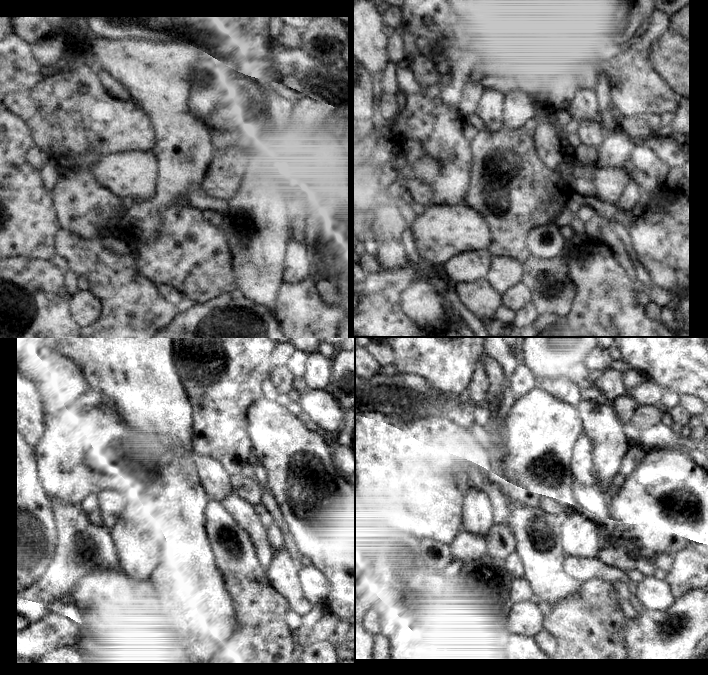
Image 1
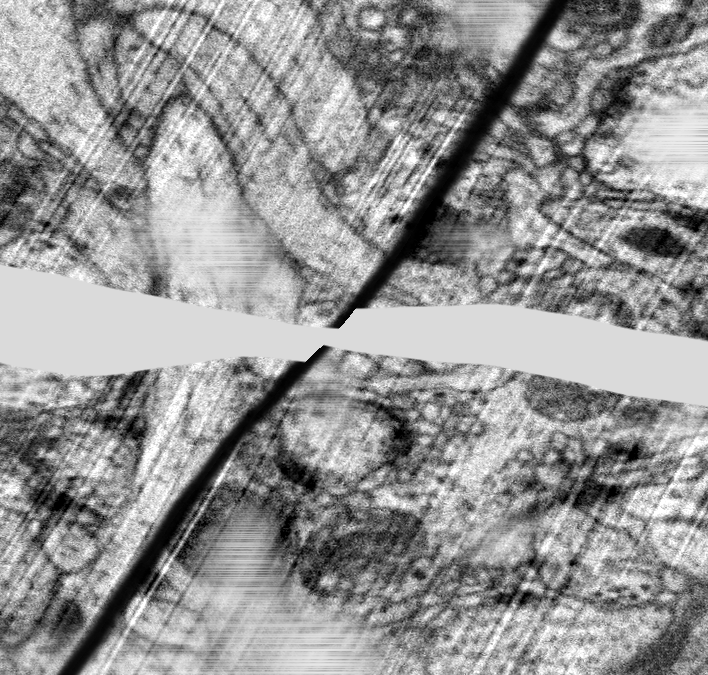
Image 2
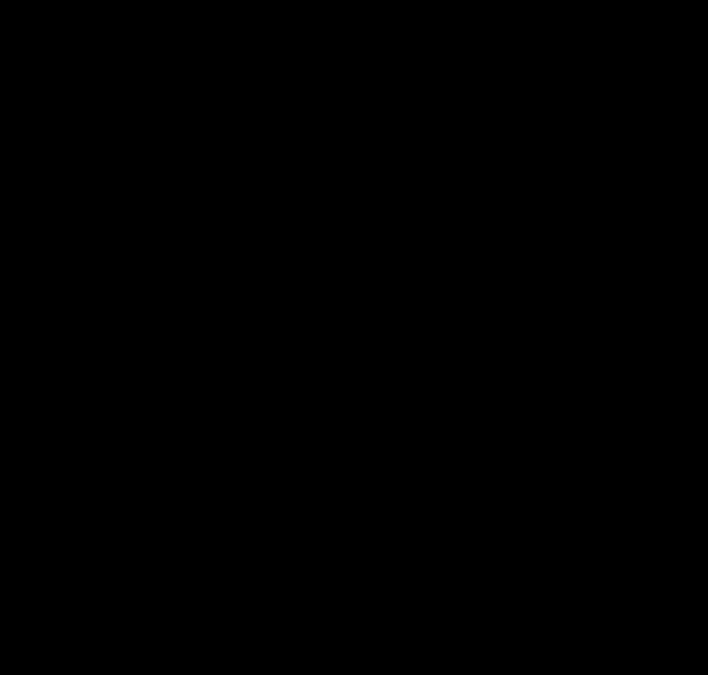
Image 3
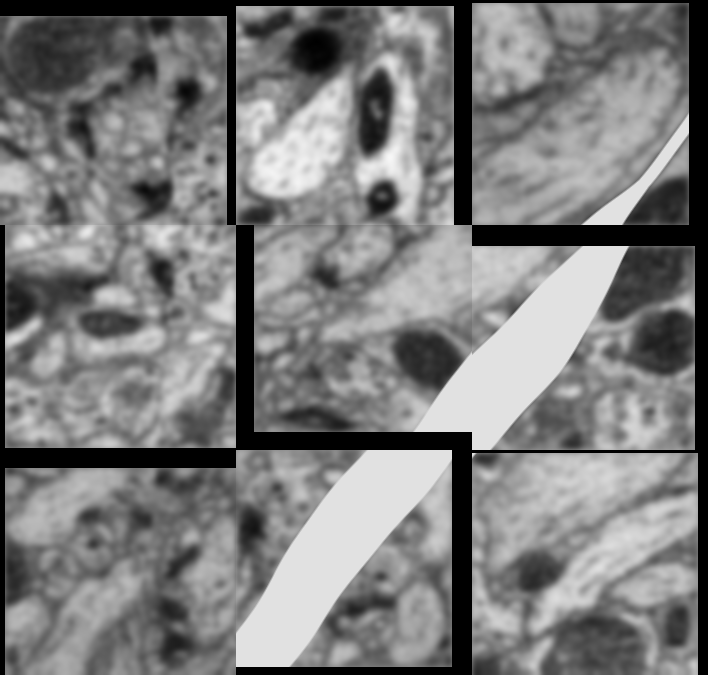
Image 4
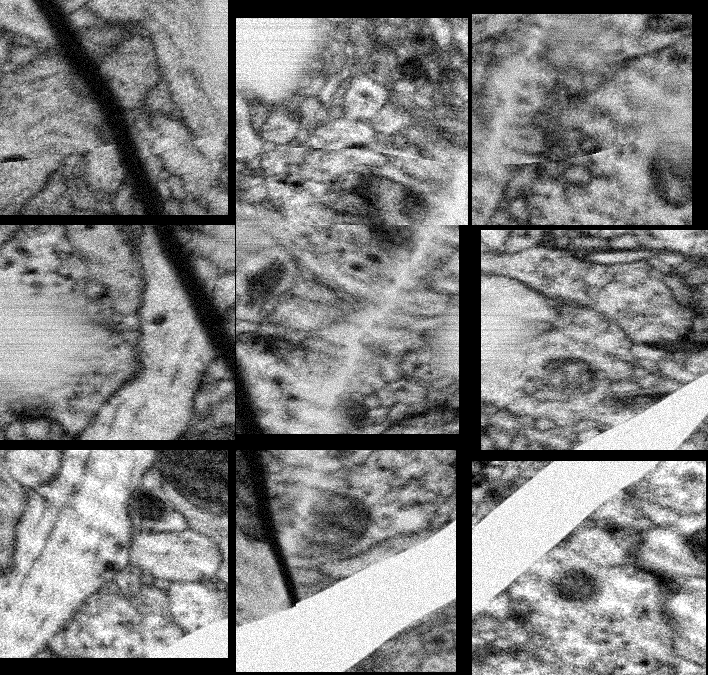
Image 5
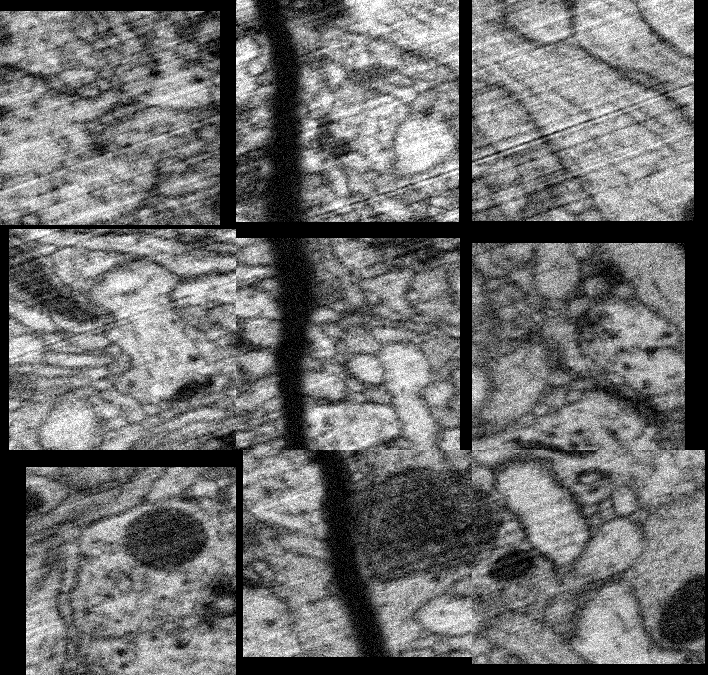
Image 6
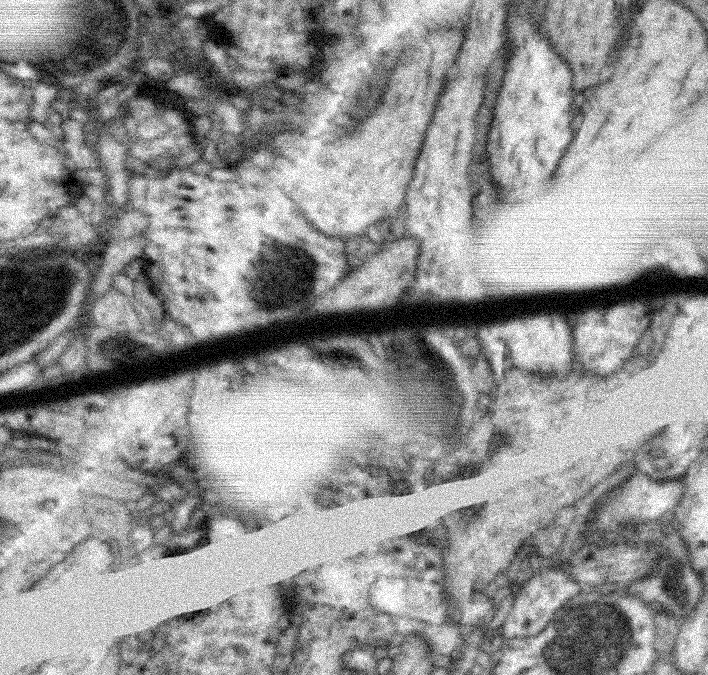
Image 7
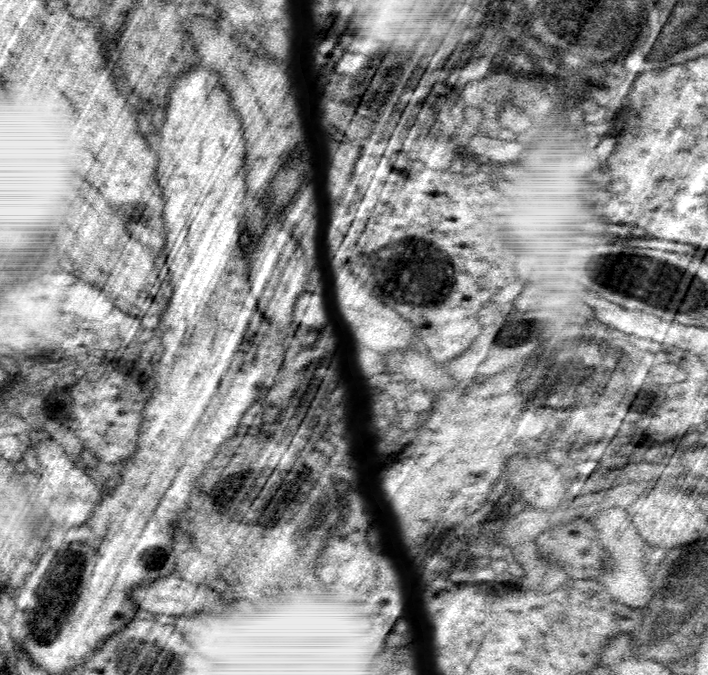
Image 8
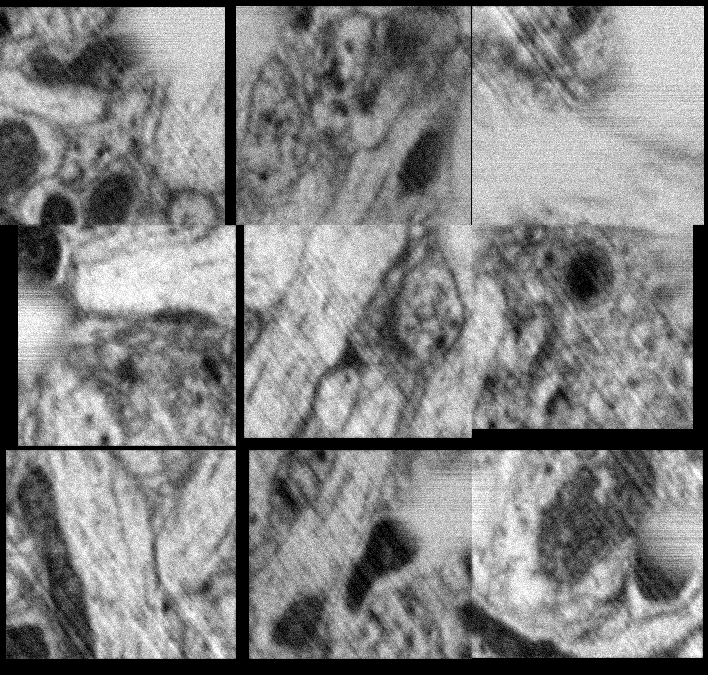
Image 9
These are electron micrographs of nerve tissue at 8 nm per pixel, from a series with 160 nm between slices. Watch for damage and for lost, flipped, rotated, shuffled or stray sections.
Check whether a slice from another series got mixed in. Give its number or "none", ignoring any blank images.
1

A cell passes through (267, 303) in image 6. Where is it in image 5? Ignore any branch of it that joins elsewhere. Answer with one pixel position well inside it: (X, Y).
(496, 295)

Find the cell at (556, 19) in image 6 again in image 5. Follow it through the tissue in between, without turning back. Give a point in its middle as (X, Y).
(205, 73)

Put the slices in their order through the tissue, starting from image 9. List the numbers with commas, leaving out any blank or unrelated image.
9, 4, 7, 8, 2, 5, 6

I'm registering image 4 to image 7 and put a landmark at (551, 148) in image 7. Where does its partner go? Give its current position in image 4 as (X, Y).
(517, 111)

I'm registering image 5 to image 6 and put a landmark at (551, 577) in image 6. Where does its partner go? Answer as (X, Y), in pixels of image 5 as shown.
(111, 519)

